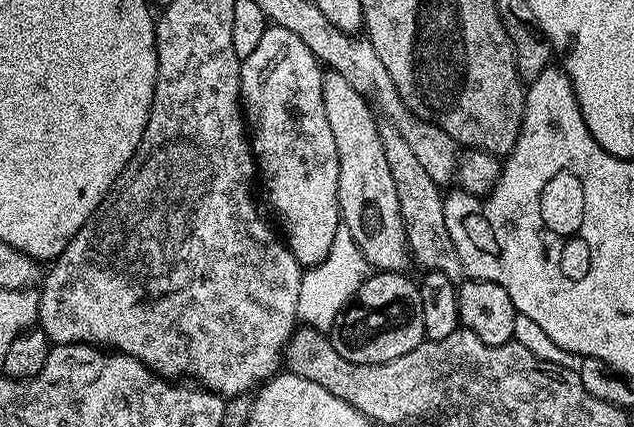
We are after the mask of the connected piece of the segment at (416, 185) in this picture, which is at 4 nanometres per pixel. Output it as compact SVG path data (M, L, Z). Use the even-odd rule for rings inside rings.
M379 124L378 131L384 143L388 167L392 171L392 183L396 183L396 199L400 199L406 245L410 249L413 264L423 265L421 268L426 271L440 271L440 275L448 275L448 279L461 282L464 274L460 255L456 255L456 243L452 243L452 235L448 235L448 223L444 223L443 190L432 183L432 179L424 172L424 166L416 160L416 154L408 147L404 135L400 135L394 125Z

